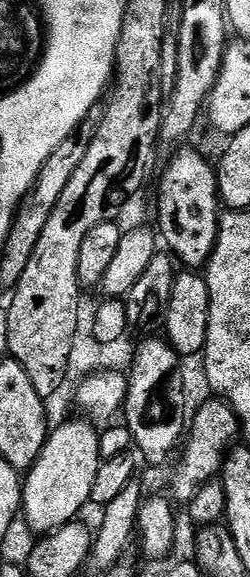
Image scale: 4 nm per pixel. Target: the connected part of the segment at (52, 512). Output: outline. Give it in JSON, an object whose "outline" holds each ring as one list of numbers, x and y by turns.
{"outline":[[68,419,64,425,49,432,48,442,30,470,30,476,36,481,25,480,23,482,22,513,23,516,28,516,28,525,36,532,36,535,47,535,54,529,60,529,63,525,75,522,79,518,83,505,92,500,94,479,98,475,98,467,102,460,100,456,101,434,95,424,84,419,79,420]]}

